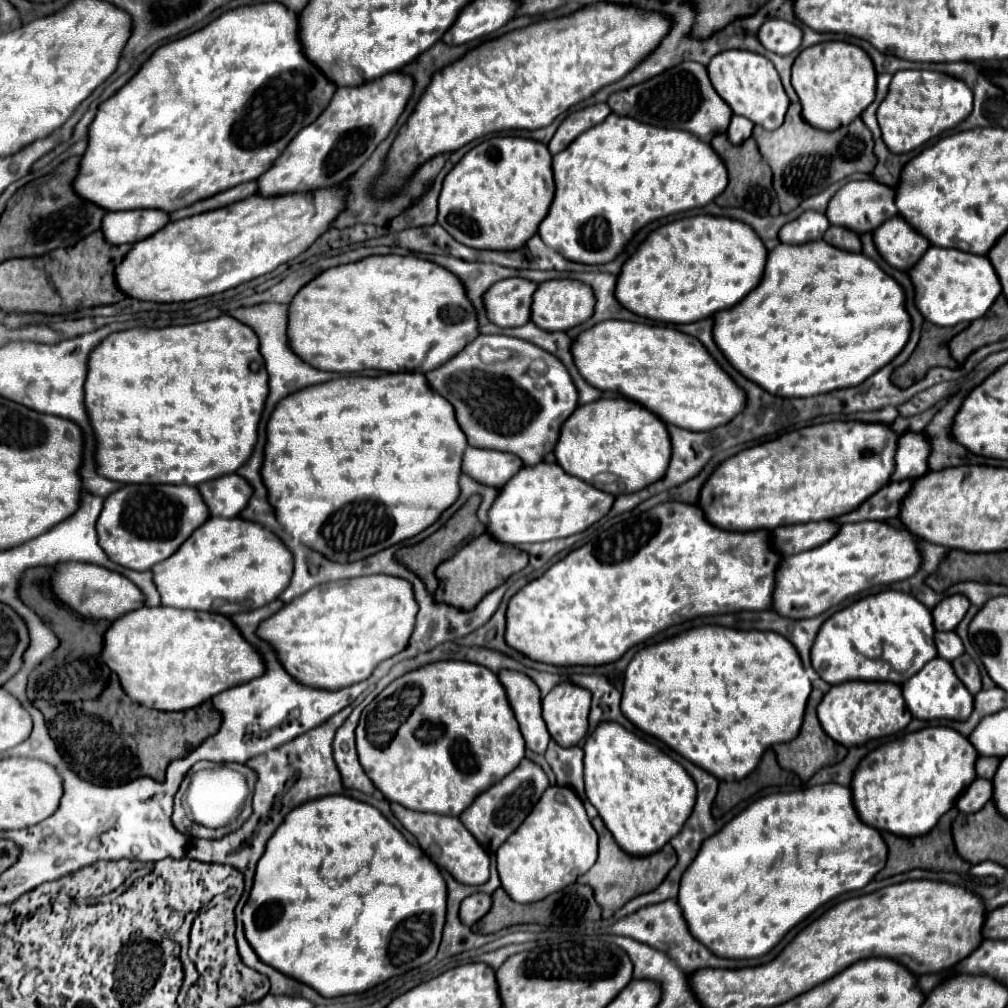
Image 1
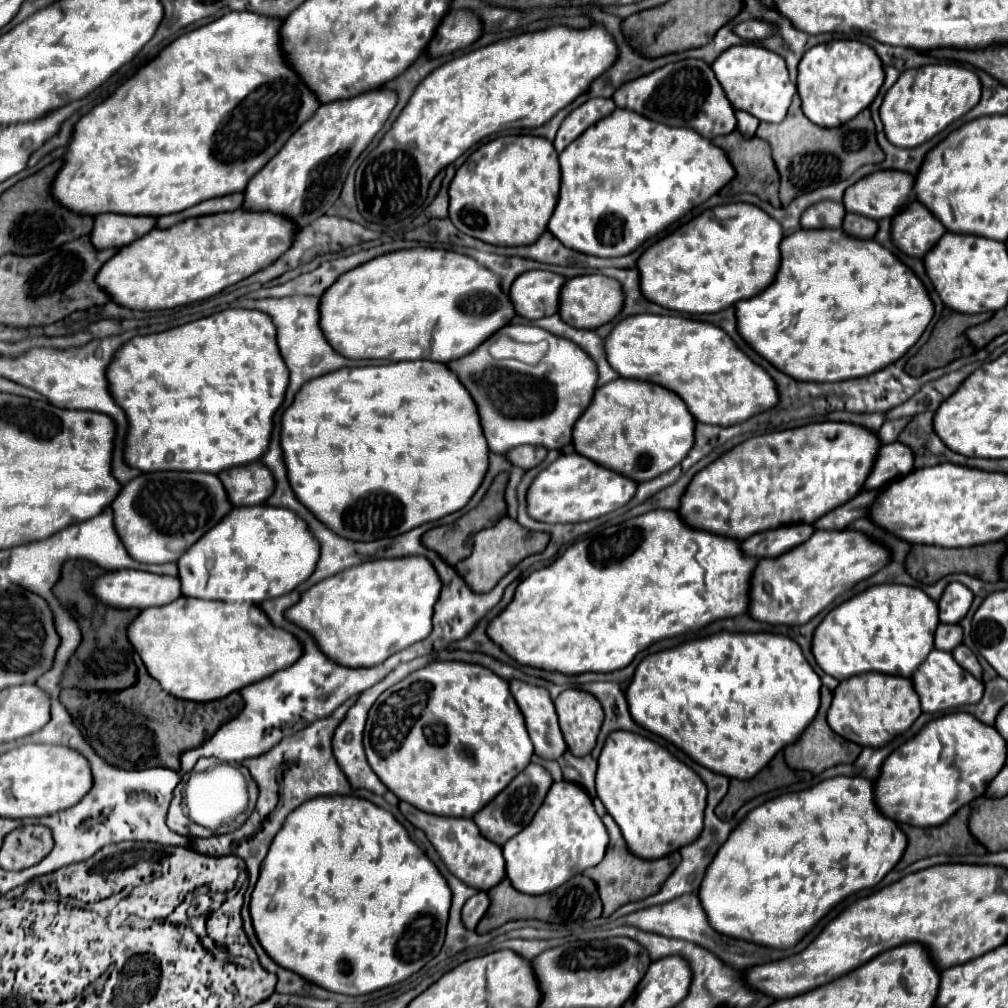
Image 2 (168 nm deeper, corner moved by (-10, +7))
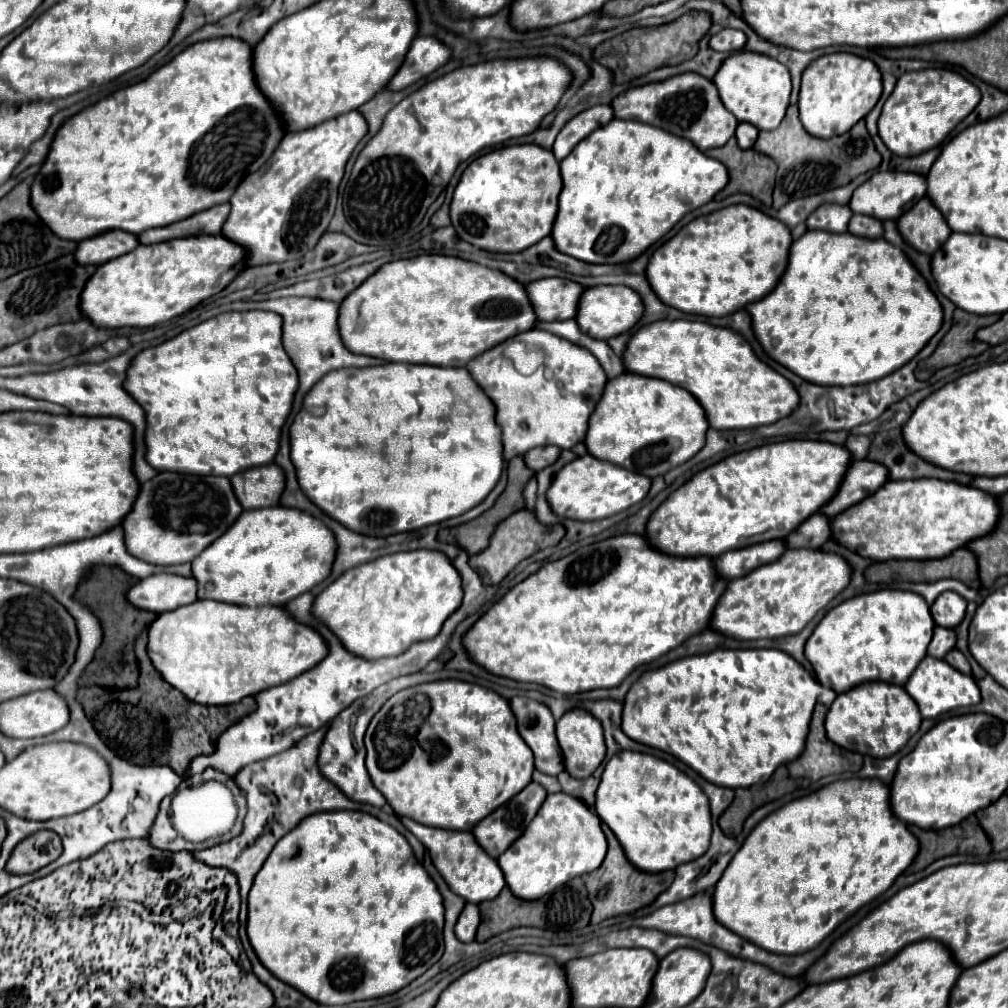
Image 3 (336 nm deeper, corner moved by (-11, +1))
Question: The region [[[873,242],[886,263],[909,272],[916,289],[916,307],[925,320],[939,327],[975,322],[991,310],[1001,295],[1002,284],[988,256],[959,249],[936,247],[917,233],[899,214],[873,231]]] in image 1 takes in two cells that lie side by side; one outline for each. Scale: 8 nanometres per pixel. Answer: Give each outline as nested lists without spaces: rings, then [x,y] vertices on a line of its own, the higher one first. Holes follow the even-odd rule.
[[[899,214],[888,219],[888,222],[881,223],[880,227],[873,231],[873,236],[876,249],[884,261],[900,271],[909,272],[931,246],[928,239],[917,233],[915,227]]]
[[[931,245],[916,266],[910,268],[909,276],[916,289],[916,307],[925,320],[939,327],[953,327],[984,318],[1002,292],[1002,284],[988,256],[959,249]]]

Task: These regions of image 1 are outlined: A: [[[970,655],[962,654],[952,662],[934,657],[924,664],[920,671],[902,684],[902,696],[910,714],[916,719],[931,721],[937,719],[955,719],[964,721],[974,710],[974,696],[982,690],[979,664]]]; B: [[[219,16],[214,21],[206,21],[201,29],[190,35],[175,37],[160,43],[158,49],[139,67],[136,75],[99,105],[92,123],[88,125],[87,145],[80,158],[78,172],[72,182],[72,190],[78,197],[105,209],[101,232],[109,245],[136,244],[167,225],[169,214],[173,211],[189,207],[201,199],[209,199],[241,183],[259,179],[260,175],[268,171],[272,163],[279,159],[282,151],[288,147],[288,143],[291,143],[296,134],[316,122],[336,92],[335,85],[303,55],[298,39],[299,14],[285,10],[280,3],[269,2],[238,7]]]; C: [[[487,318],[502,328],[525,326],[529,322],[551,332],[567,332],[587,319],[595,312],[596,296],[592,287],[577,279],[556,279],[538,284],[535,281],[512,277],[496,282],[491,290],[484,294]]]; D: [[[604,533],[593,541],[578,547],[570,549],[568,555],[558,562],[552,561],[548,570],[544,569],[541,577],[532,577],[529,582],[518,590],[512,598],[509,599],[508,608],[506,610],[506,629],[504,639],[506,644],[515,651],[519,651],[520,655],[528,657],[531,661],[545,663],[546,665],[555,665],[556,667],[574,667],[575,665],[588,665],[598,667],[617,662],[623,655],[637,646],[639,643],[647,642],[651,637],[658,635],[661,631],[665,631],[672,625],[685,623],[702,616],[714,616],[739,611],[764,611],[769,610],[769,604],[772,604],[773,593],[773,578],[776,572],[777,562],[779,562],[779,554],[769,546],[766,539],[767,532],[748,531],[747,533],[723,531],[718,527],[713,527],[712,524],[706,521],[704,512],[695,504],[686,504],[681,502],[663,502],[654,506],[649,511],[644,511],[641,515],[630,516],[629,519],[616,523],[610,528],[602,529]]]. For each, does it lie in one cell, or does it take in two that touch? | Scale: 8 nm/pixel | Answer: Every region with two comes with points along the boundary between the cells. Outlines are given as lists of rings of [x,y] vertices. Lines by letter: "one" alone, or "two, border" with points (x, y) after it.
A: two, border (951, 662), (950, 664), (956, 677), (973, 696)
B: two, border (106, 212), (134, 208), (158, 208), (168, 214)
C: two, border (539, 284), (532, 296), (530, 307), (531, 321)
D: one

